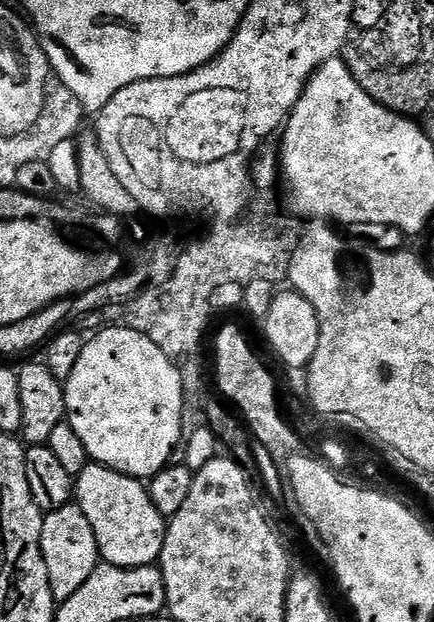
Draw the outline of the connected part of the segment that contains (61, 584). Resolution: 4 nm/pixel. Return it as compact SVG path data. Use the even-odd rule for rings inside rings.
M76 504L51 510L43 517L40 548L44 564L48 564L48 584L52 588L55 603L58 604L68 600L68 596L73 596L100 564L96 532L92 532L88 516L84 516L84 512Z

